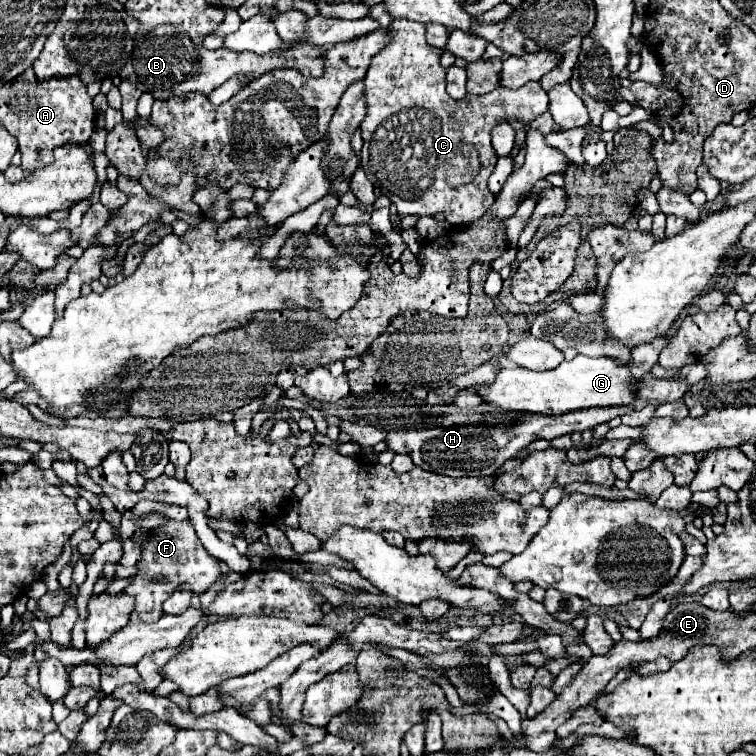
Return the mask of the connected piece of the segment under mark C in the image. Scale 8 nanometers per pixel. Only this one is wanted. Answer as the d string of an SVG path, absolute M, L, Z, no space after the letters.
M395 18L389 28L389 44L379 50L365 74L365 98L367 116L361 122L363 150L361 168L373 186L385 194L397 208L401 216L435 216L445 214L449 224L463 226L479 220L491 206L495 196L487 188L487 180L497 164L497 154L491 146L491 128L505 120L517 118L524 126L547 110L547 92L539 82L529 82L519 90L497 88L491 94L473 96L467 94L463 100L451 100L445 92L445 68L441 66L443 50L431 48L425 40L425 26L419 22L409 22L405 18Z

